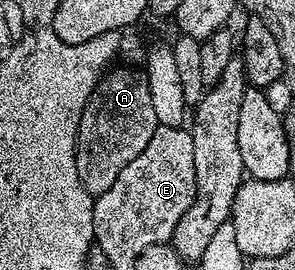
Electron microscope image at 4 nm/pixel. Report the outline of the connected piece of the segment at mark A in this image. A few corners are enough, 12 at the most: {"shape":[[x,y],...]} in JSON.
{"shape":[[112,70],[79,120],[83,188],[107,192],[158,128],[146,75]]}

